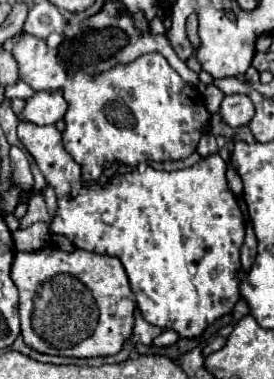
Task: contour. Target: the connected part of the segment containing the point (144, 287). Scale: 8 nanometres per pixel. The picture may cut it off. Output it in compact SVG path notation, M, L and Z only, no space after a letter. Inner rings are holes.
M20 121L18 139L36 159L46 183L56 191L58 209L50 221L50 233L64 235L86 251L116 255L126 267L136 305L148 323L192 339L218 317L232 313L240 299L236 273L240 269L240 245L244 243L244 217L226 183L226 161L218 153L176 171L146 167L146 171L132 169L128 173L116 173L102 185L98 181L80 179L80 165L62 147L62 133L54 125Z

